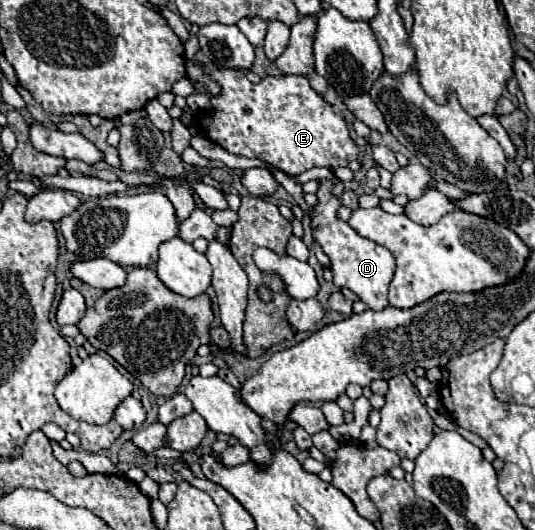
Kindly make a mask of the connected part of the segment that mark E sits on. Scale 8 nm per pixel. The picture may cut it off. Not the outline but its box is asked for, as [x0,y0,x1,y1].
[192,62,360,176]

